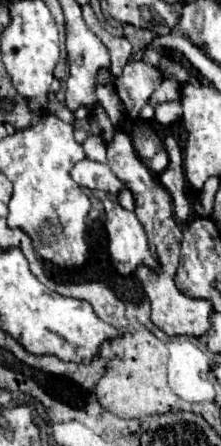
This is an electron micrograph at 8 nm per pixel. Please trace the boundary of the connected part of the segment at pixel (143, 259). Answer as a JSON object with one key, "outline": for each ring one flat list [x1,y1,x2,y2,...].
{"outline":[[104,199,106,209,106,233,108,233,108,251,112,265,122,273,130,275,138,265,148,265,156,269,156,259,150,253,148,237,132,211,120,207,118,201]]}

